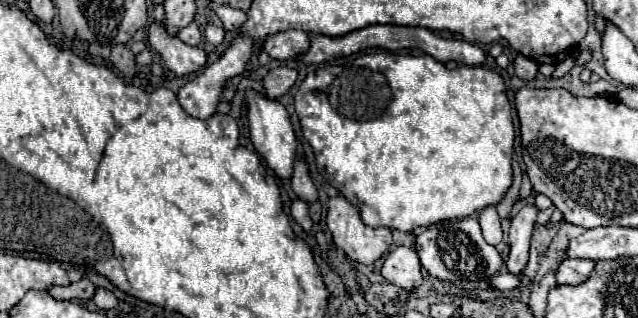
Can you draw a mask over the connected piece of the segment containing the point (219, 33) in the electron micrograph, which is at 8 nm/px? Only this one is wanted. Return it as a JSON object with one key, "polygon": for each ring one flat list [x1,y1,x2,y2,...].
{"polygon":[[207,26,207,30,205,30,205,38,207,38,209,44,213,44,213,46,221,46,223,40,225,40,225,30,219,28,219,26]]}

